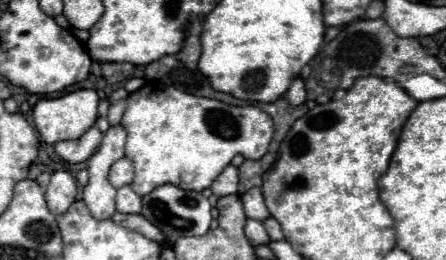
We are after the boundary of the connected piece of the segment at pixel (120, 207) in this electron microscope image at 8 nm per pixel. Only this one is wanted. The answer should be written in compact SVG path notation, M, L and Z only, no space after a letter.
M122 186L116 196L116 210L122 214L140 214L142 198L130 186Z

